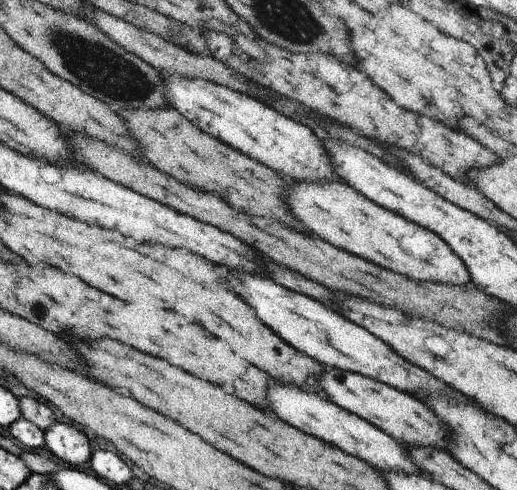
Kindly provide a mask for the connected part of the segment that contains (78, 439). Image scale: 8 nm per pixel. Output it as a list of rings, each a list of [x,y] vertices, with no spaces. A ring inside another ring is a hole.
[[[54,422],[44,431],[44,446],[69,466],[81,466],[89,461],[93,454],[87,436],[73,424],[61,422]]]

